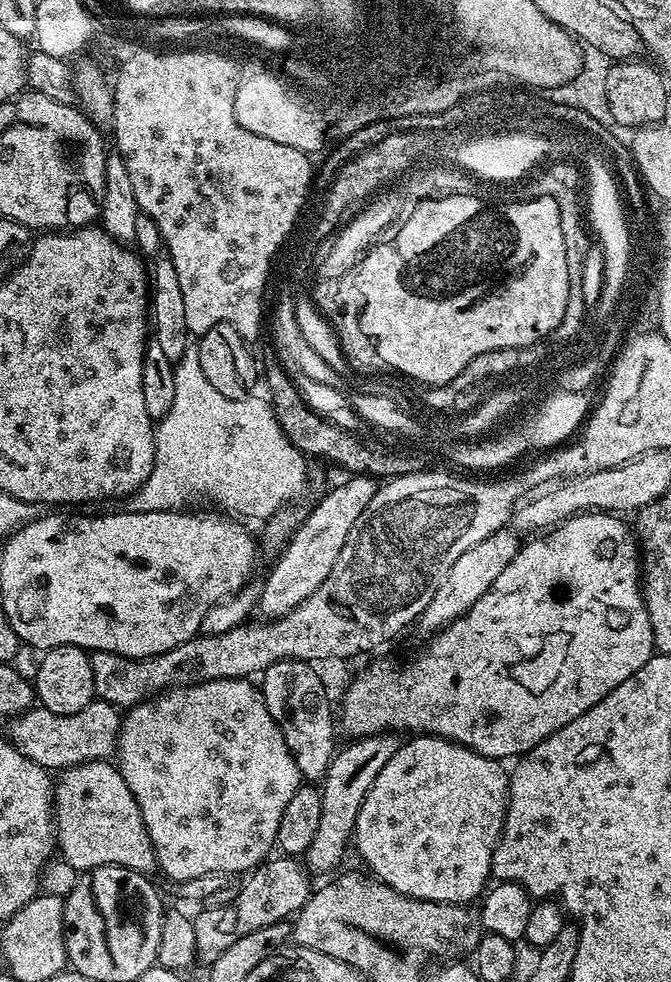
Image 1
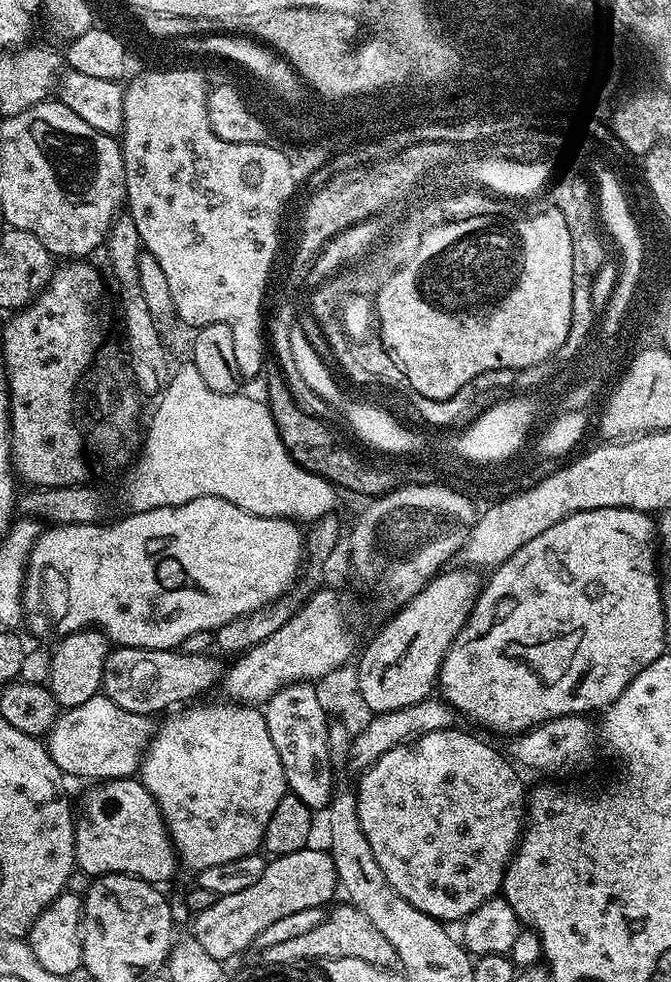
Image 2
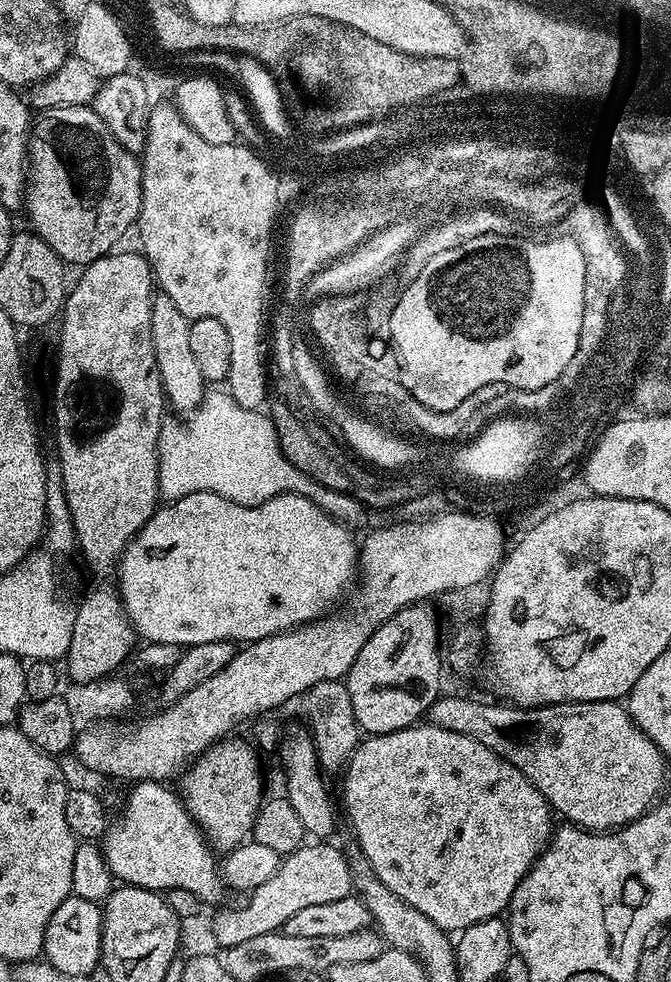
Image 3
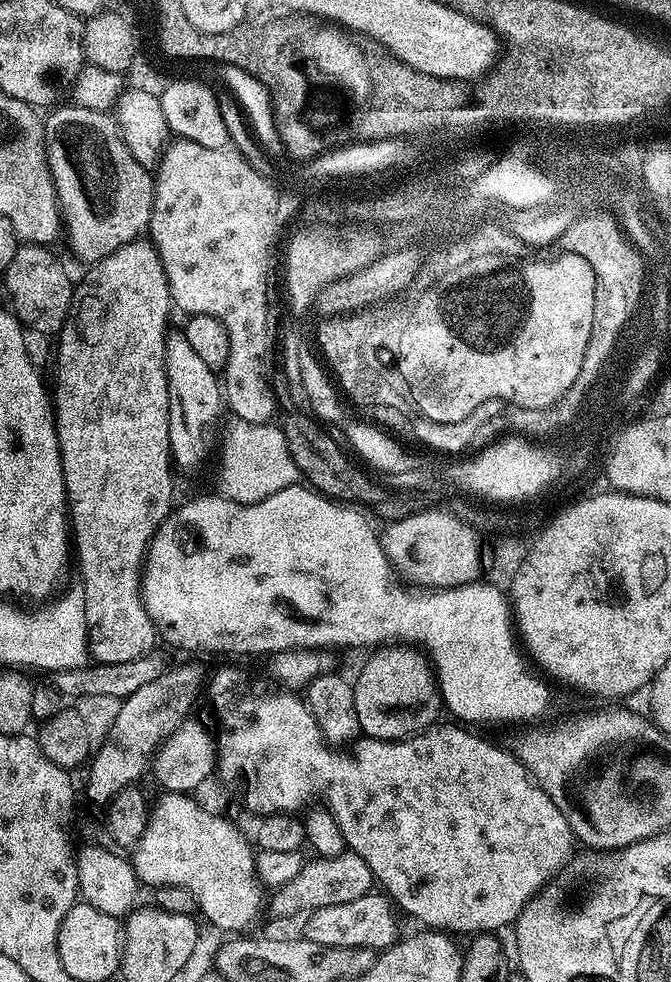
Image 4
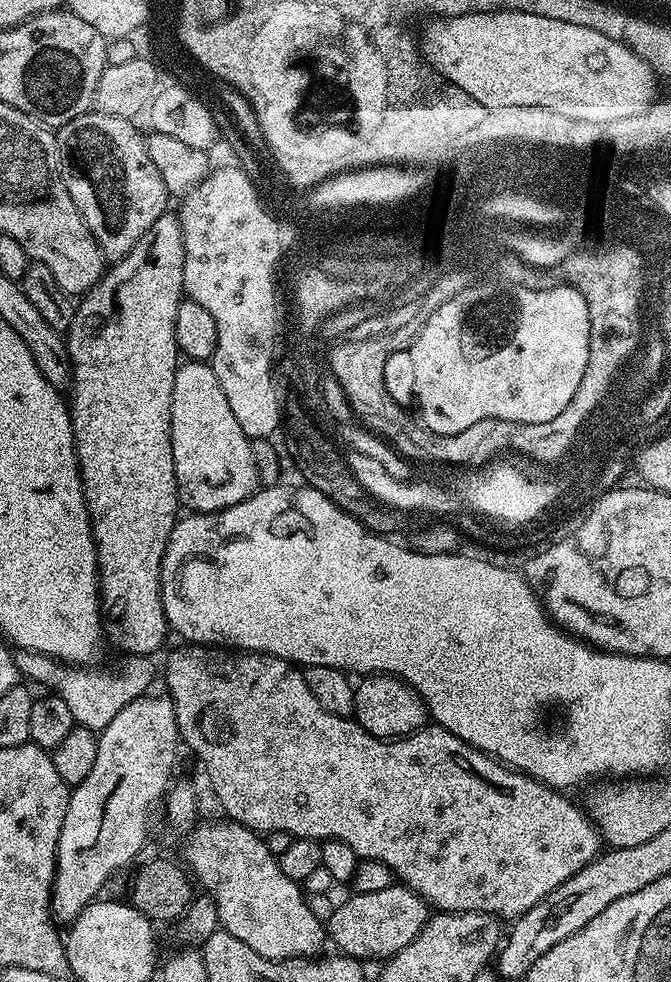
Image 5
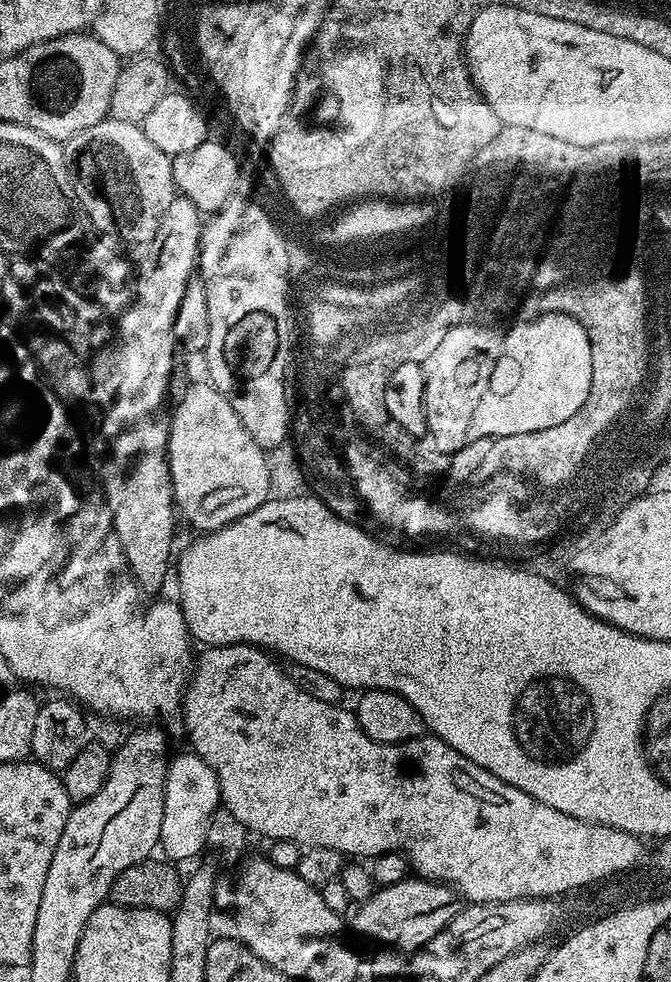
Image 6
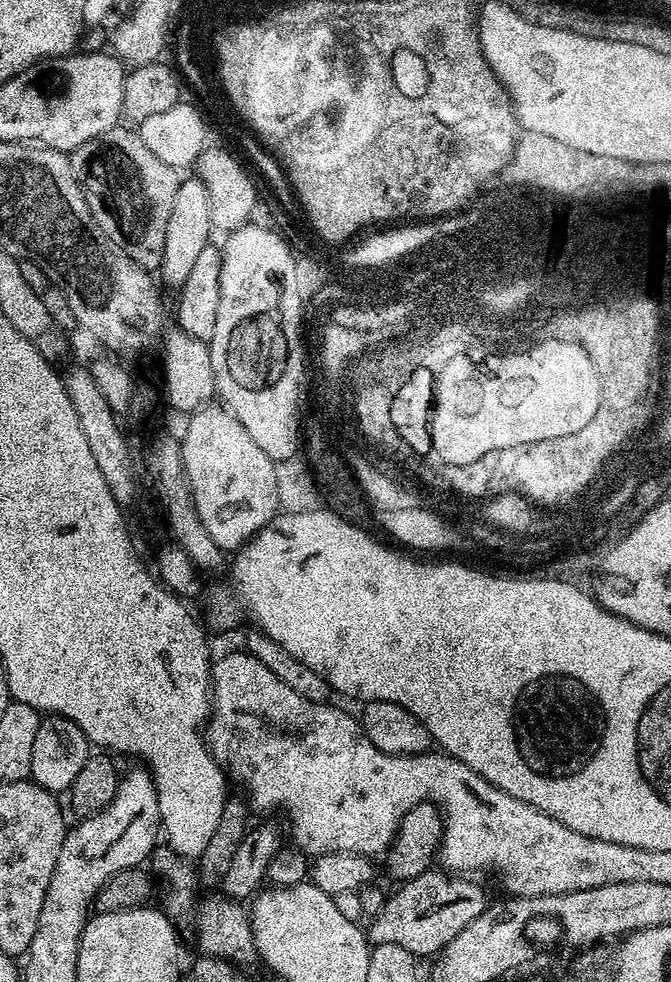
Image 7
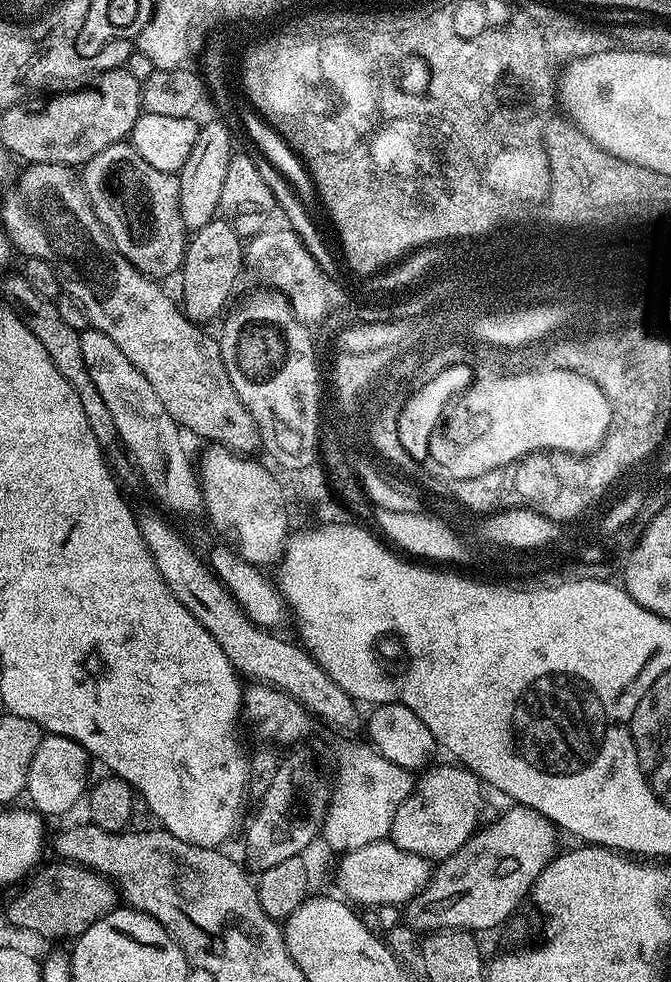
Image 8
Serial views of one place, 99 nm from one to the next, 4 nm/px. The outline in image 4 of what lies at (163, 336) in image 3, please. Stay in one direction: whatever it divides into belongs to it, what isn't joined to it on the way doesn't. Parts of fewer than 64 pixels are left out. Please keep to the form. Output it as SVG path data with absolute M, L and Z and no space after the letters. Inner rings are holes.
M172 330L168 333L168 341L166 342L166 382L168 383L168 397L170 398L170 450L172 451L172 460L175 467L179 468L196 468L208 455L212 452L212 447L217 447L218 432L216 436L216 427L220 424L220 408L222 412L222 384L218 379L217 373L210 366L206 366L206 362L202 362L200 355L190 346L190 342L186 342L183 331Z

